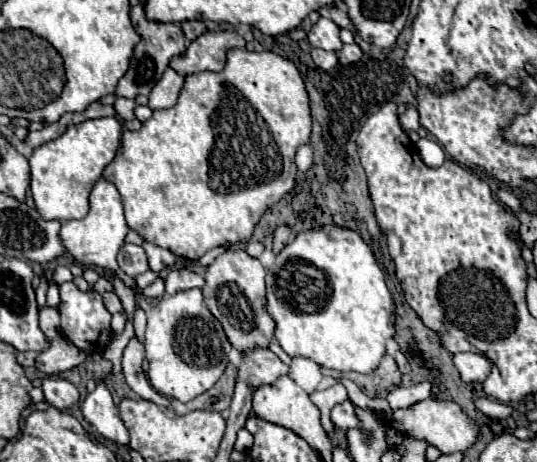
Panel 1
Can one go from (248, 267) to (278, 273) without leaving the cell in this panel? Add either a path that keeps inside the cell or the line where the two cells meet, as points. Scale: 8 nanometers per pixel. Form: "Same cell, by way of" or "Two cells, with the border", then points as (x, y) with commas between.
Two cells, with the border (267, 266), (265, 278), (266, 309), (267, 312), (271, 315), (272, 321), (275, 321), (274, 338)

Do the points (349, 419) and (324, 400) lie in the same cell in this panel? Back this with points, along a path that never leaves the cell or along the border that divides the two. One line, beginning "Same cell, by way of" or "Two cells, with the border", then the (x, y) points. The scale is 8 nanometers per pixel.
Two cells, with the border (336, 429), (331, 412), (335, 409), (335, 406), (349, 399)

